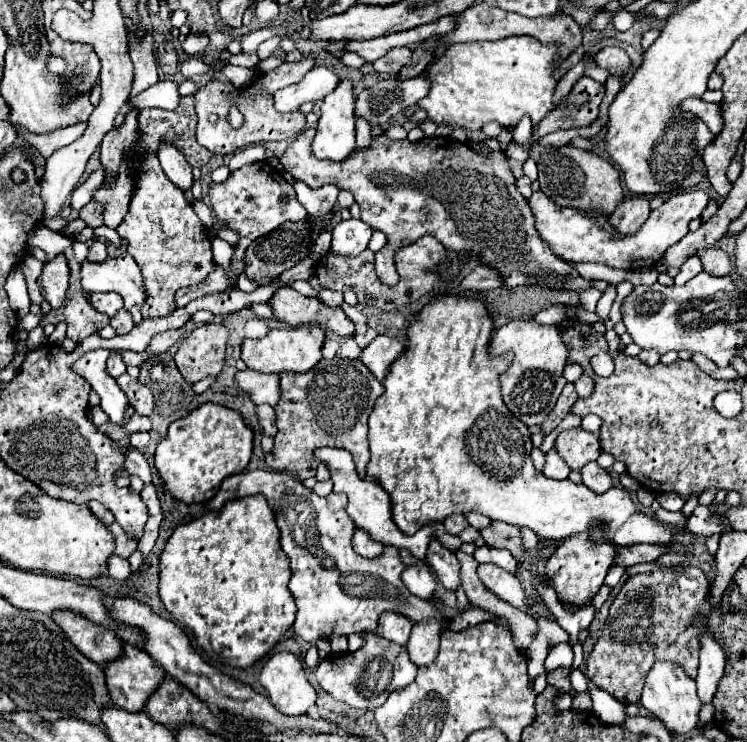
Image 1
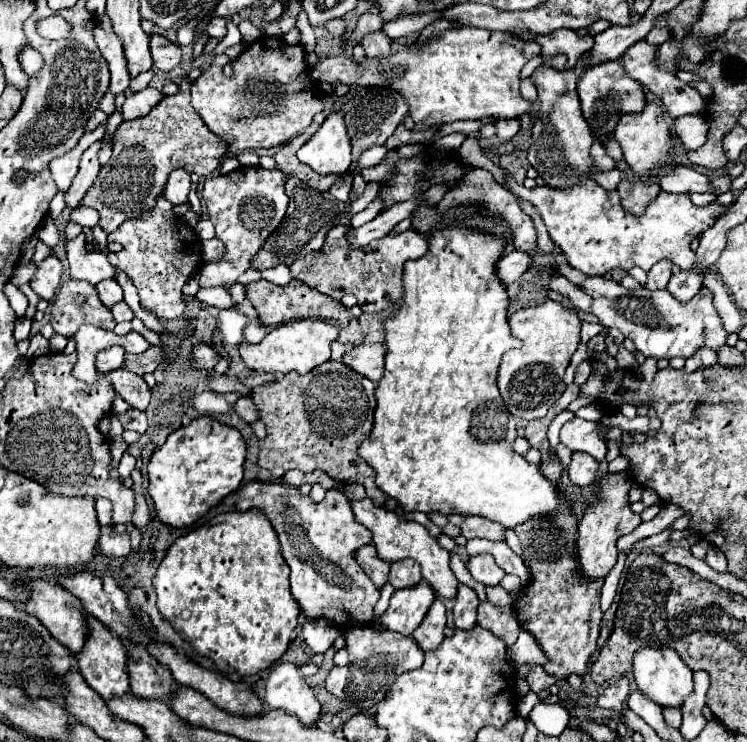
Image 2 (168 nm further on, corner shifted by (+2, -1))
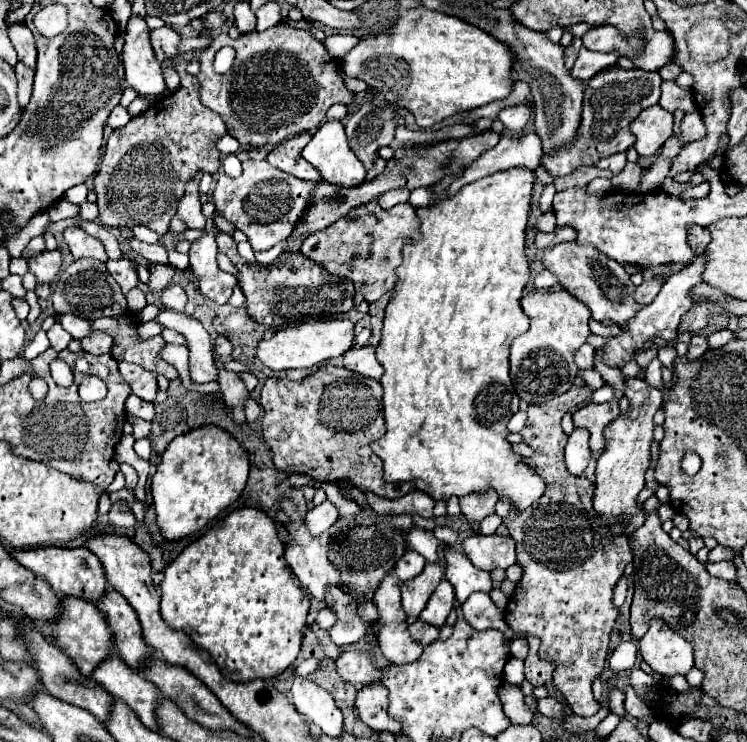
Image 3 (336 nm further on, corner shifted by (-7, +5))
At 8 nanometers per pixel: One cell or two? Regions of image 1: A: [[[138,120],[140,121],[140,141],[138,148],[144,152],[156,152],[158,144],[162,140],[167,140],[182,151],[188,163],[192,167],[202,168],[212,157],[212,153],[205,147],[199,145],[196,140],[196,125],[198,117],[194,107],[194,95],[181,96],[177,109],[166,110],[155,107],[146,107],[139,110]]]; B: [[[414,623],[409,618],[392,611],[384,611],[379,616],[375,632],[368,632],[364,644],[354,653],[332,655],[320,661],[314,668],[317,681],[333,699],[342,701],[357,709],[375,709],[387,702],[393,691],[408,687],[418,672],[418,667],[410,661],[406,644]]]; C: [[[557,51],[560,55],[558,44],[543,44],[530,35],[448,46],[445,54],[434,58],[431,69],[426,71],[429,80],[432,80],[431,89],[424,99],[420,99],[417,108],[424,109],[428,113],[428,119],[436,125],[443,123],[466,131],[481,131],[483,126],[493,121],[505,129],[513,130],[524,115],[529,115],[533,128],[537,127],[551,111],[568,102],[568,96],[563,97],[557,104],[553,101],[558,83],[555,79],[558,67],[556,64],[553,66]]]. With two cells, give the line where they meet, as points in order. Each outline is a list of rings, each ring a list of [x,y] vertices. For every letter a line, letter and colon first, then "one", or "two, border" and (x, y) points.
A: one
B: two, border (373, 632), (398, 645), (402, 644), (405, 646)
C: one

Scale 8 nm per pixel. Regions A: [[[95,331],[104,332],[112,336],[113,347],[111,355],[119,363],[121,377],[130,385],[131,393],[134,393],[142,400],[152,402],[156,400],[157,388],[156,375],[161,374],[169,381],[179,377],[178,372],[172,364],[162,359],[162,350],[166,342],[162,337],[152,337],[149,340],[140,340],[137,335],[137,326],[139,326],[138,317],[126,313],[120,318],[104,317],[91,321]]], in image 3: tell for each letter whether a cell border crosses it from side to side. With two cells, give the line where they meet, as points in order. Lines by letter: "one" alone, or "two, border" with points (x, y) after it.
A: two, border (119, 363), (122, 360), (130, 361), (148, 369), (155, 375)

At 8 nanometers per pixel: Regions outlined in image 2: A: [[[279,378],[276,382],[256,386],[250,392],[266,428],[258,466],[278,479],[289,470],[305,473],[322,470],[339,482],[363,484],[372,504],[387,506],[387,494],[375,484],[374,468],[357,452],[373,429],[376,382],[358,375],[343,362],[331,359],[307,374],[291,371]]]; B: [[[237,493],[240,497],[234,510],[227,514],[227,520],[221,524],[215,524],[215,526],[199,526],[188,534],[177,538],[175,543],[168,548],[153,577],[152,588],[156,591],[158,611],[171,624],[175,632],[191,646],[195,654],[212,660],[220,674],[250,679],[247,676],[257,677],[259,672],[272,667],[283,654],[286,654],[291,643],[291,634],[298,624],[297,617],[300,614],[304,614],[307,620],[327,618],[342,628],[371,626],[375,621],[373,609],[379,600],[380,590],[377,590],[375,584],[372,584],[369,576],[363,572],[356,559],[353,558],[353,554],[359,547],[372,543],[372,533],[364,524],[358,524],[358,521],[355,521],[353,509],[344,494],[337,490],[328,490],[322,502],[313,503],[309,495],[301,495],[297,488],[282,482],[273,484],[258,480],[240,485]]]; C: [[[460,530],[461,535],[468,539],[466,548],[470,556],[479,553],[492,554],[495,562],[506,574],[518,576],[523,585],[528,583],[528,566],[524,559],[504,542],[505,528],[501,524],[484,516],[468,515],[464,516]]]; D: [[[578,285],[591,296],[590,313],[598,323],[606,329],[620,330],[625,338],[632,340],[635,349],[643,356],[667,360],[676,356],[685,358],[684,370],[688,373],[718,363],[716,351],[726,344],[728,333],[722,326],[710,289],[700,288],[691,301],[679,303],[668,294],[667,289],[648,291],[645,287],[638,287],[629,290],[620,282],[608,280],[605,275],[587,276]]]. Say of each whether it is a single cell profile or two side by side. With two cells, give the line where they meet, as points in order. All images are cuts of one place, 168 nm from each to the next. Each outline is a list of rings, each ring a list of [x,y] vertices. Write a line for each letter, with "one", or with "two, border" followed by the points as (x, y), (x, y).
A: one
B: two, border (234, 510), (257, 510), (270, 524), (289, 569), (290, 593), (302, 613)
C: two, border (468, 539), (478, 537), (503, 541)
D: two, border (715, 351), (706, 345), (702, 345), (685, 358)

